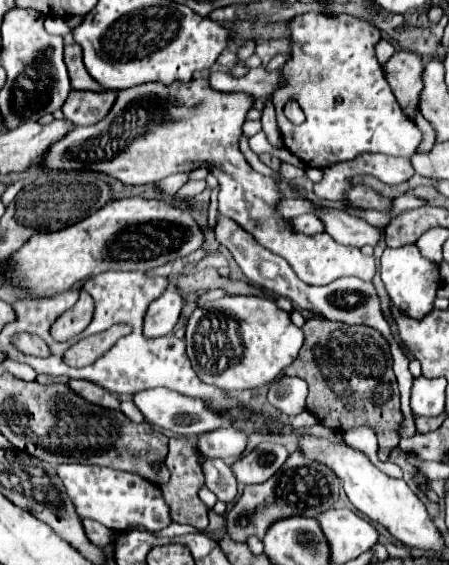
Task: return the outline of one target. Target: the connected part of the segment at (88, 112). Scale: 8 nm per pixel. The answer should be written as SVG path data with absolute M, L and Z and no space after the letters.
M71 91L61 111L73 125L95 125L113 107L115 93L93 93L93 91Z

